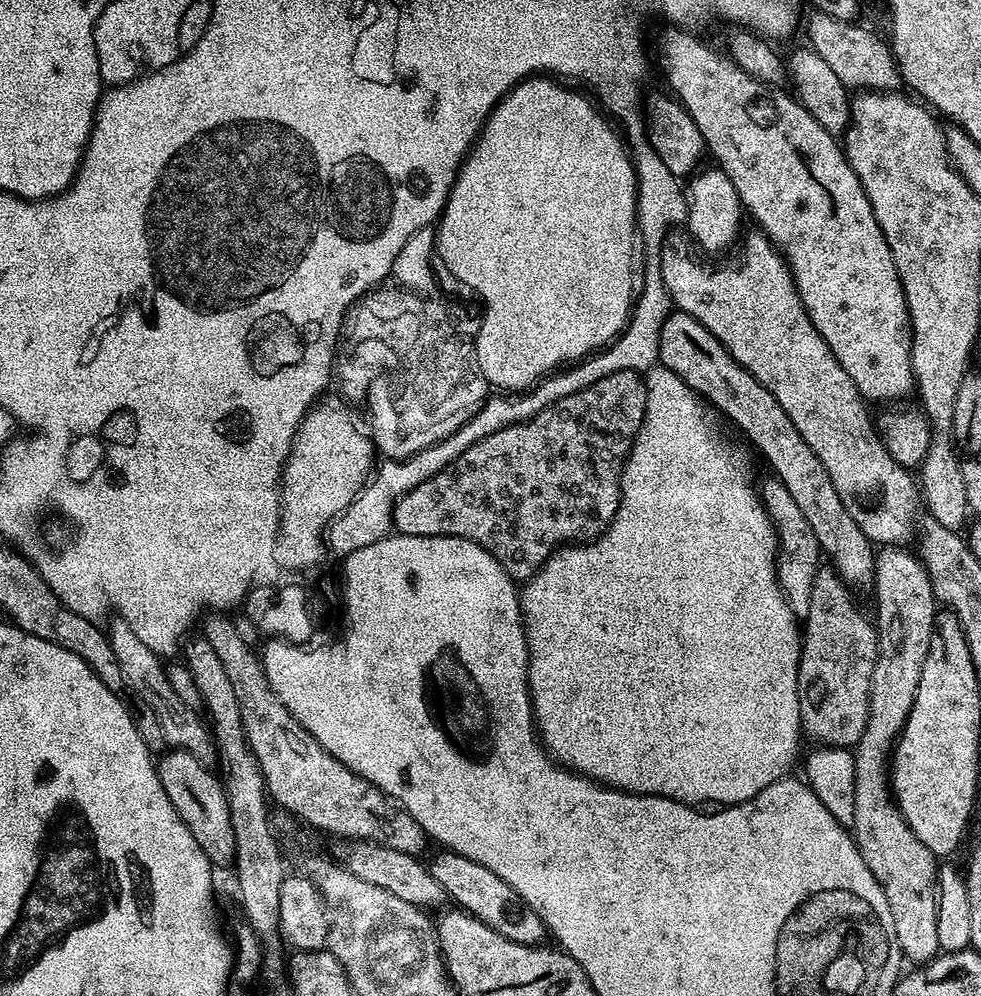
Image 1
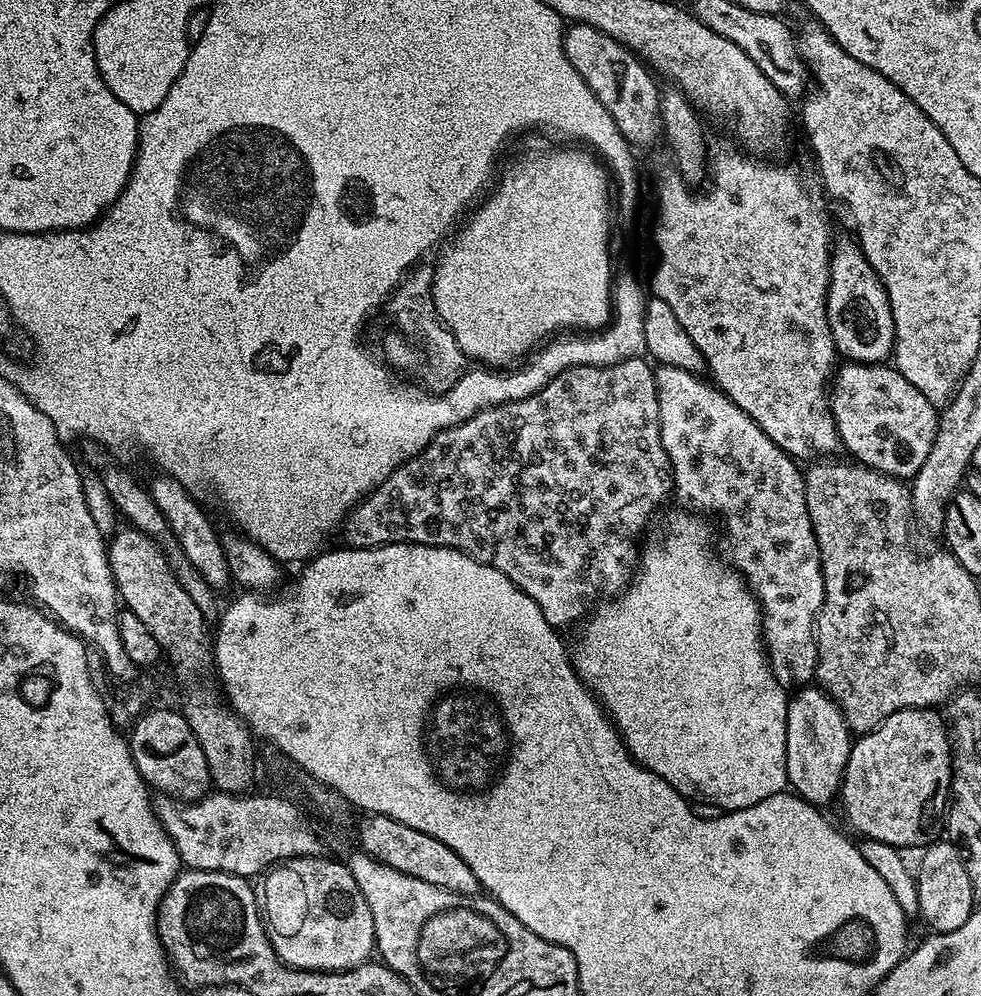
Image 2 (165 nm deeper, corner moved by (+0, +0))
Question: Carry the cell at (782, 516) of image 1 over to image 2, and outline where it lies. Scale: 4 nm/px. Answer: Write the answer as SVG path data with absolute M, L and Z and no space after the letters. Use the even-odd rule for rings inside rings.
M661 364L655 374L660 437L668 455L674 496L693 513L721 512L724 515L728 536L732 539L731 563L760 603L764 650L774 678L778 678L786 690L811 685L816 680L816 616L824 601L824 571L806 506L804 472L796 469L797 461L783 452L725 392L711 383L703 384L697 373Z

